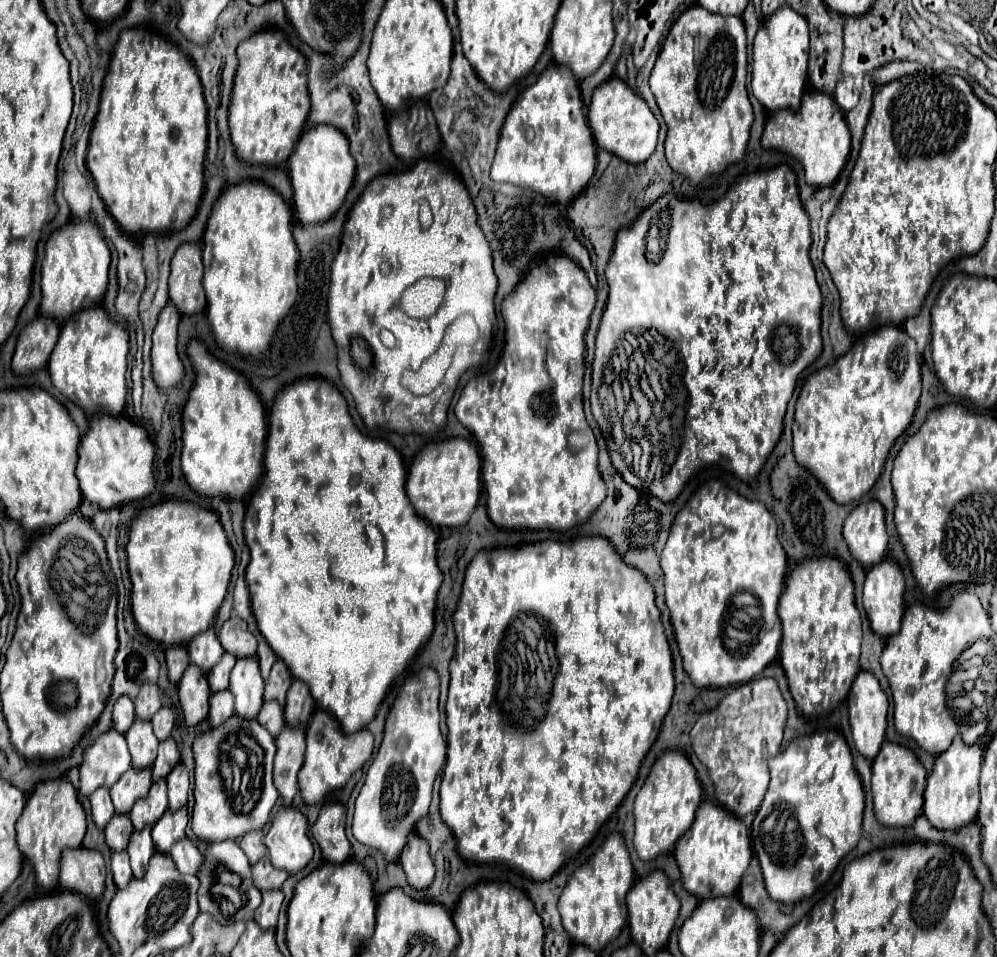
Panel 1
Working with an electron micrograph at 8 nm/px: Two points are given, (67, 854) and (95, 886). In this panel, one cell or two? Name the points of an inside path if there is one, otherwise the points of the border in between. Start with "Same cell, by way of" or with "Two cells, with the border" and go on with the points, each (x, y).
Same cell, by way of (85, 869)

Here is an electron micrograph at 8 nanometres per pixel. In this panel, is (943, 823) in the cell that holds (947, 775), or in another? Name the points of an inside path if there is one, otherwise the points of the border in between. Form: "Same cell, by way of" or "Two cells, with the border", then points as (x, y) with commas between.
Same cell, by way of (952, 799)

